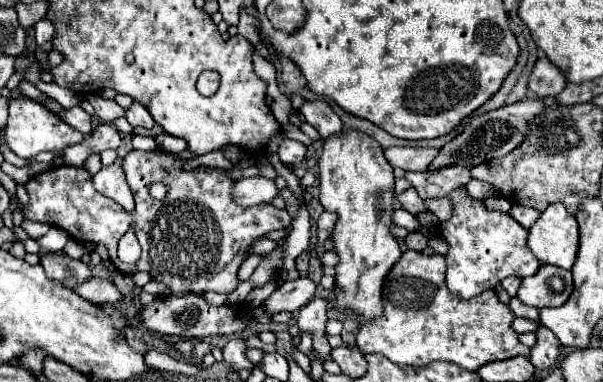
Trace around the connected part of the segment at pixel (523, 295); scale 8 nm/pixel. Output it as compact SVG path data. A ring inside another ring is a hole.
M542 265L534 275L522 279L522 287L518 291L518 299L526 305L542 307L556 307L568 301L570 293L574 291L574 281L570 271L562 271L558 267ZM552 277L560 277L564 281L564 291L556 291L552 287Z

